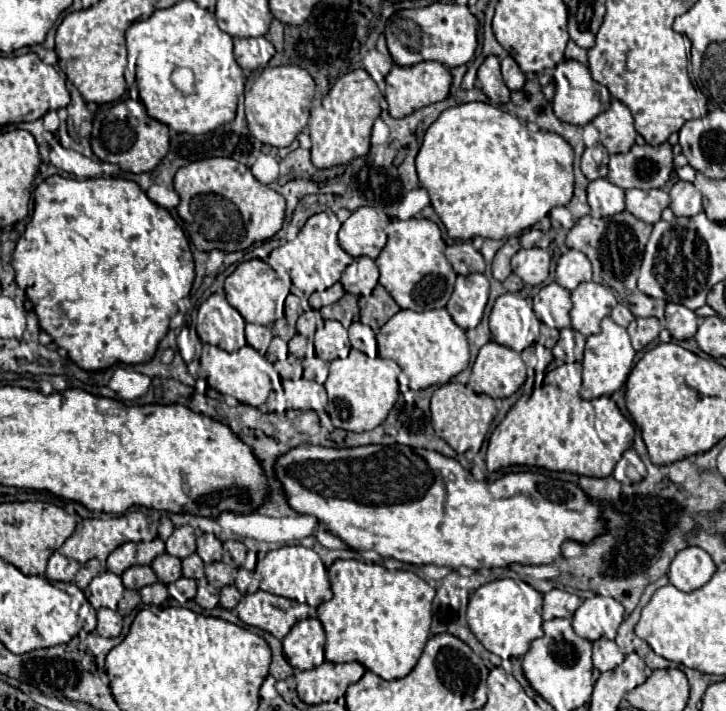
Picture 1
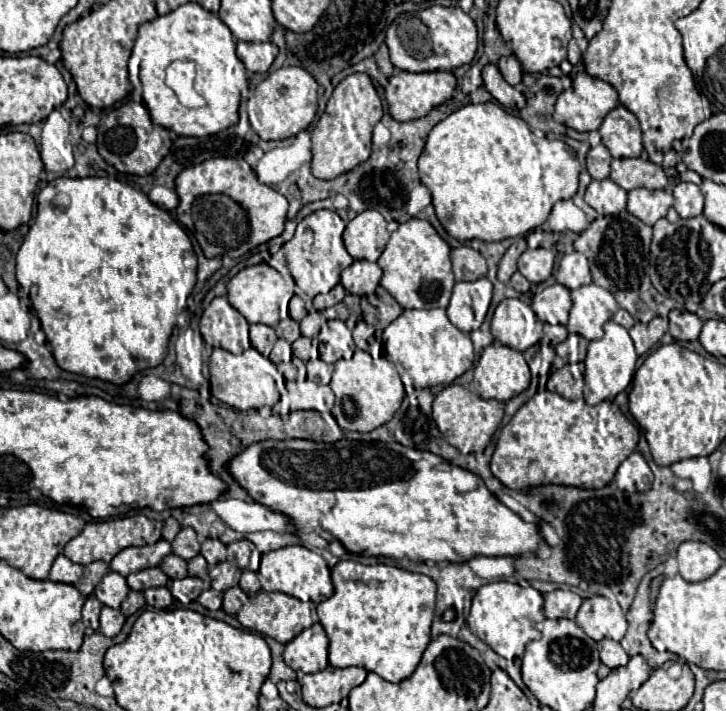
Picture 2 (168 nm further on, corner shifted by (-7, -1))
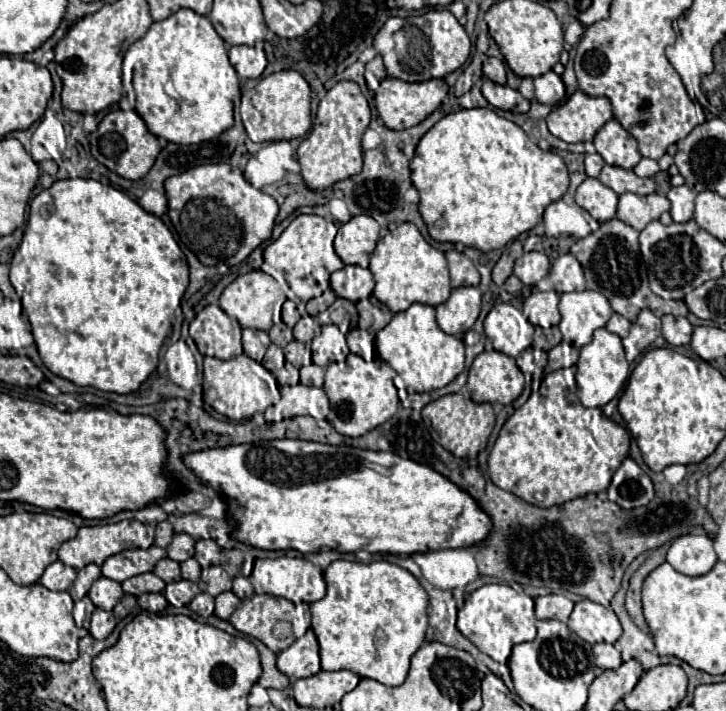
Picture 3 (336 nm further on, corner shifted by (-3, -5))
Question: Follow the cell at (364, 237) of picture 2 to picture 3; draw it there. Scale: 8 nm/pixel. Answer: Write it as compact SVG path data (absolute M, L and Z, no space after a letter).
M357 215L339 227L335 251L345 265L369 267L371 253L379 241L379 225L369 215Z

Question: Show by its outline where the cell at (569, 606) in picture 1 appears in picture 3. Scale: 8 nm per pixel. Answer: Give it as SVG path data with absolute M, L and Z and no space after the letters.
M545 595L535 599L535 615L537 619L559 619L567 621L573 611L573 601L569 601L565 595Z

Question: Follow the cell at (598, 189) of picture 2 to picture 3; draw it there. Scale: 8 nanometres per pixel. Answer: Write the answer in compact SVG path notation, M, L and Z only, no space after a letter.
M587 177L577 193L575 193L575 201L579 207L583 207L593 219L597 221L609 221L615 217L617 213L617 203L619 203L619 197L613 189L605 187L599 179L591 179Z

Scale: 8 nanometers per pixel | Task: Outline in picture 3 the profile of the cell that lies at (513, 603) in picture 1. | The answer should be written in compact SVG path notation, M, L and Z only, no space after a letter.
M483 585L473 591L457 615L457 629L469 637L489 657L507 663L513 645L535 639L535 609L527 593L517 593L509 585Z

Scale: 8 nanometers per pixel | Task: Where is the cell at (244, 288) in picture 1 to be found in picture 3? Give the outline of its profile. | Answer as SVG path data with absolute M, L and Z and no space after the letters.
M249 271L225 287L219 305L229 317L235 317L241 327L269 331L273 325L273 307L281 297L285 301L279 283L271 275Z

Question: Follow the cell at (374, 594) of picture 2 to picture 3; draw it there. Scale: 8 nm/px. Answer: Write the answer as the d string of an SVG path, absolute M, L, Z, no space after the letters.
M339 559L327 567L325 583L327 583L327 595L321 601L311 603L311 617L313 617L311 629L319 641L321 669L323 671L349 669L359 677L369 677L389 687L401 685L409 673L411 657L423 645L427 631L429 597L427 591L421 587L419 579L413 577L407 569L389 561L351 563Z

